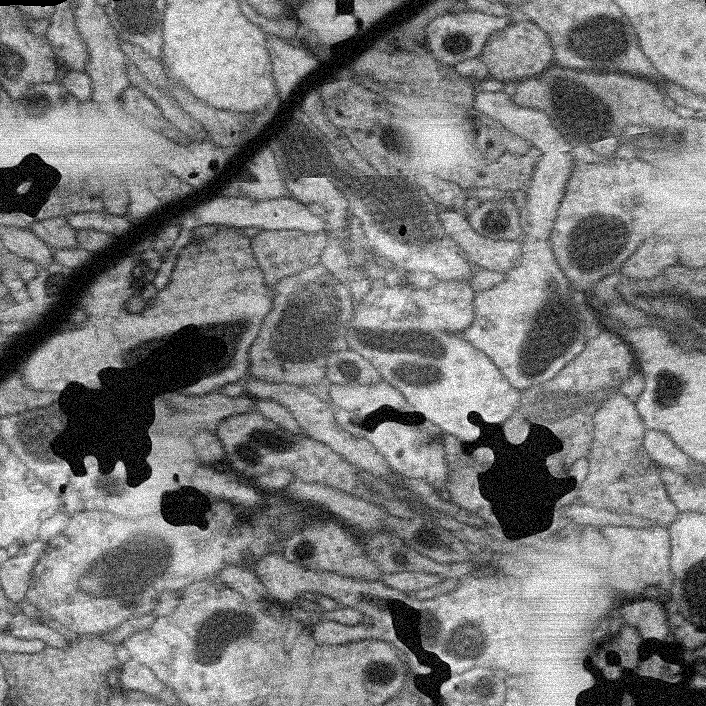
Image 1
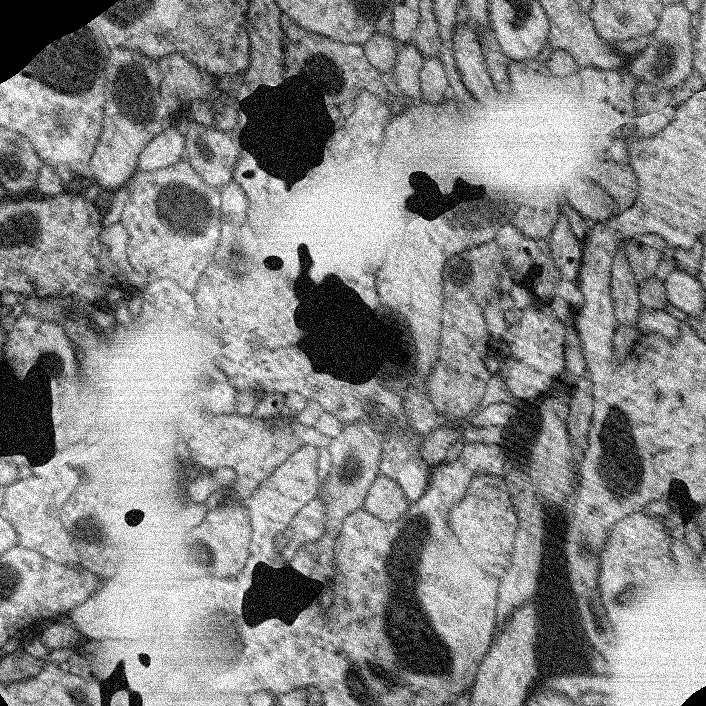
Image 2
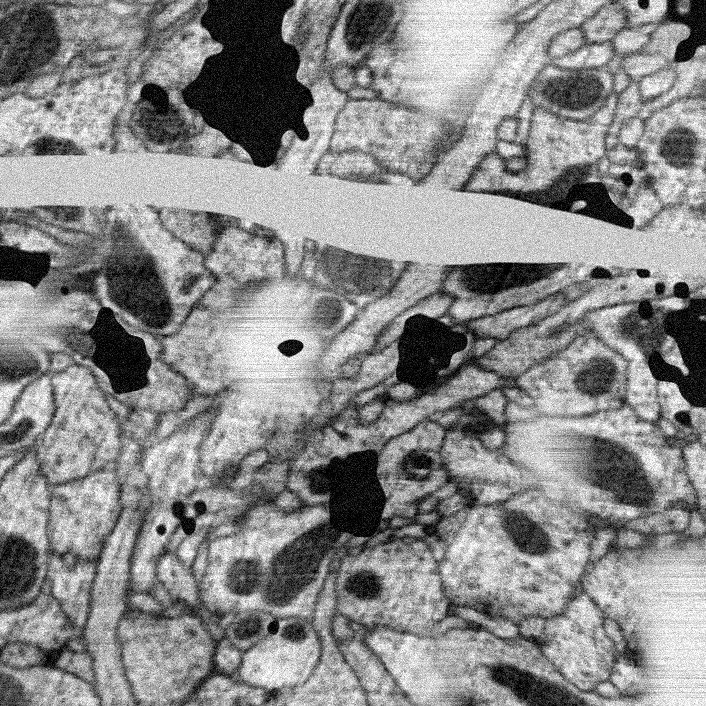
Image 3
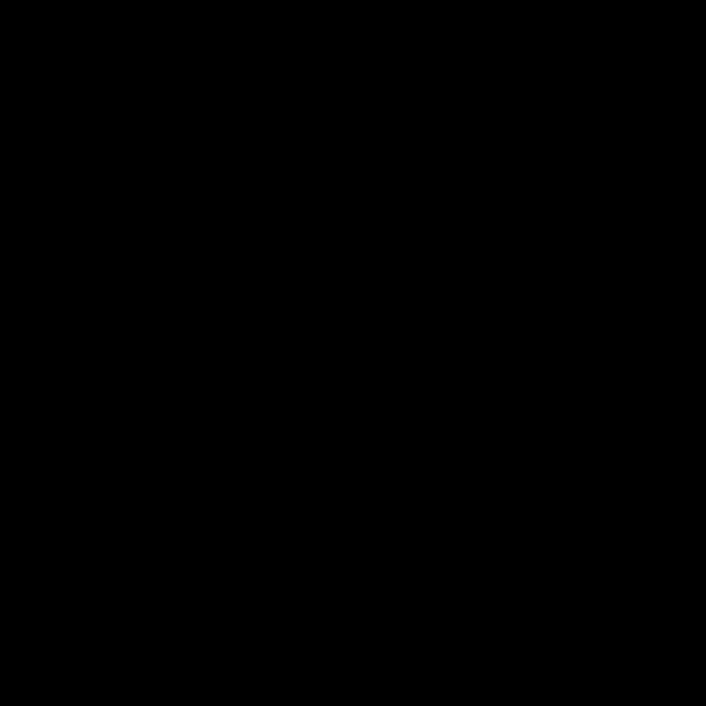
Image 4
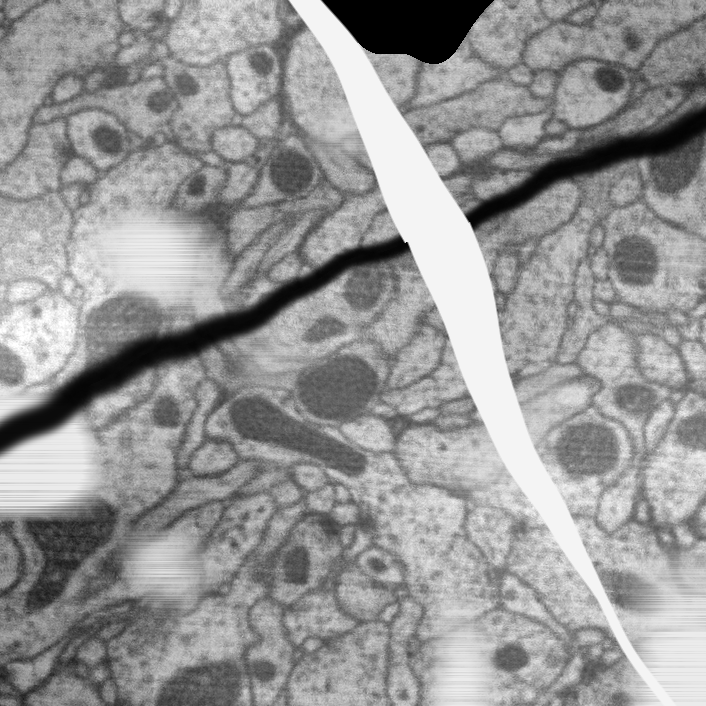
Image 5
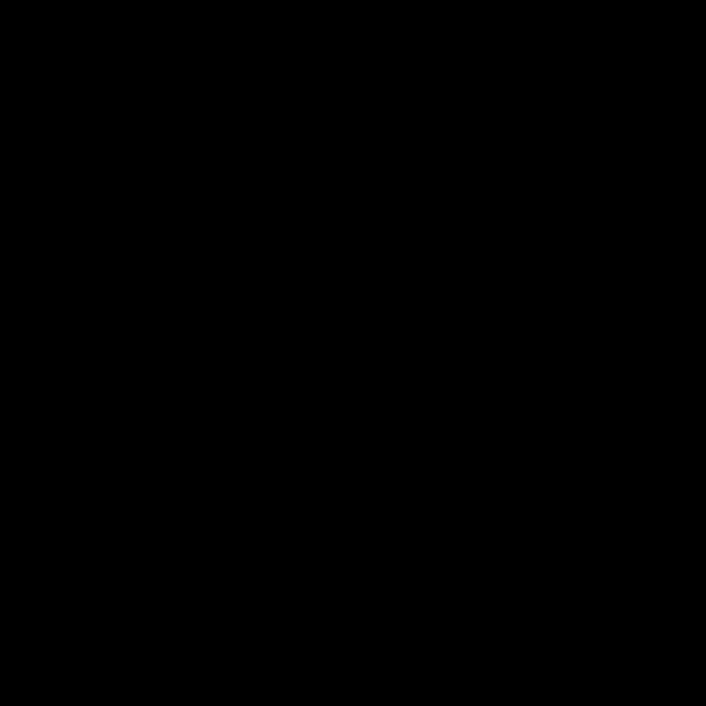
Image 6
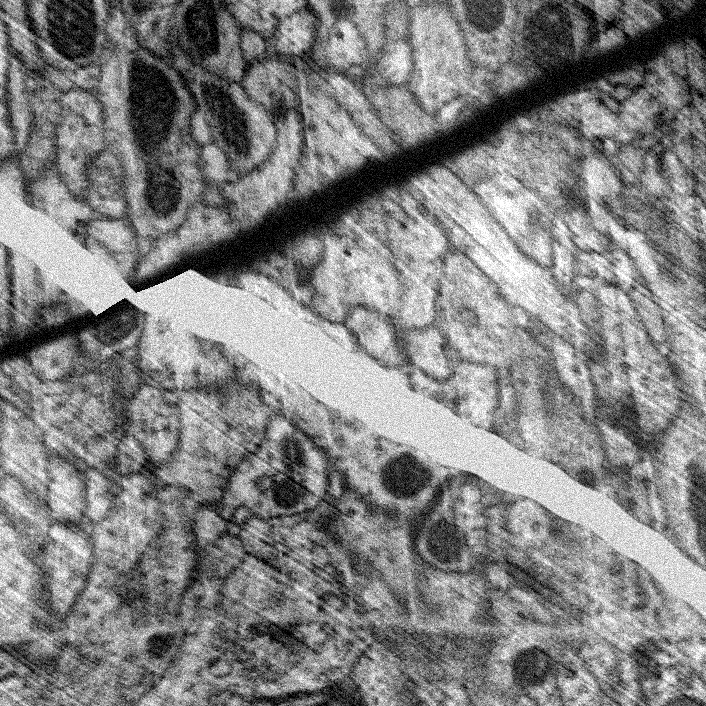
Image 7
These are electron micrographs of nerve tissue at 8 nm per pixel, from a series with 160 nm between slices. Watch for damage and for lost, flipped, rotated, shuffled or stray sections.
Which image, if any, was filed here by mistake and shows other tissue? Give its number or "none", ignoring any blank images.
7

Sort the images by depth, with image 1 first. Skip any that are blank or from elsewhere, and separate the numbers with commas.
1, 3, 5, 2

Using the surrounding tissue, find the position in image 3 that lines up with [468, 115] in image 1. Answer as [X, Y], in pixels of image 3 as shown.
[133, 23]

